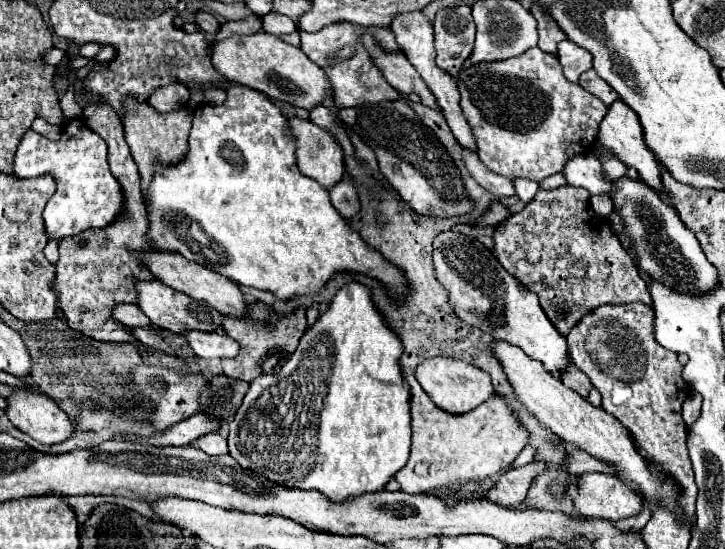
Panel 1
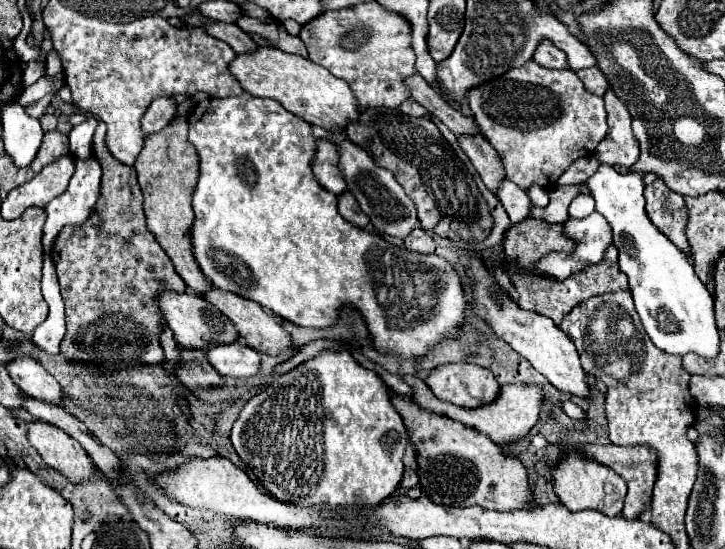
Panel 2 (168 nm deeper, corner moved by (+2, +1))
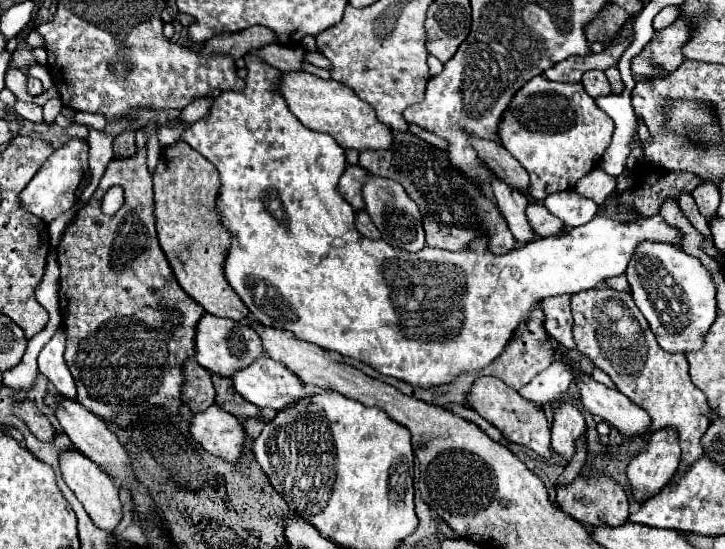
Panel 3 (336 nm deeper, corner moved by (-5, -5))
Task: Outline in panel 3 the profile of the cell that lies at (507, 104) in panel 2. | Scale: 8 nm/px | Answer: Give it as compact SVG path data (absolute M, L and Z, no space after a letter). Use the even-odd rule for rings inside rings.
M543 75L533 77L527 81L511 99L509 107L505 109L501 123L499 123L499 137L501 145L525 167L529 173L529 195L535 201L543 201L551 193L569 191L575 187L575 183L589 173L593 167L599 165L601 155L611 145L611 137L615 131L613 119L601 111L595 103L595 99L585 91L581 83L559 83L549 81Z

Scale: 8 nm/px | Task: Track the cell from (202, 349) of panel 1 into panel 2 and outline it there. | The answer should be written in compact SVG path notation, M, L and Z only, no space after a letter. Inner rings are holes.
M242 341L230 345L214 345L206 351L206 357L210 365L214 365L214 369L224 377L248 379L260 371L260 353Z

